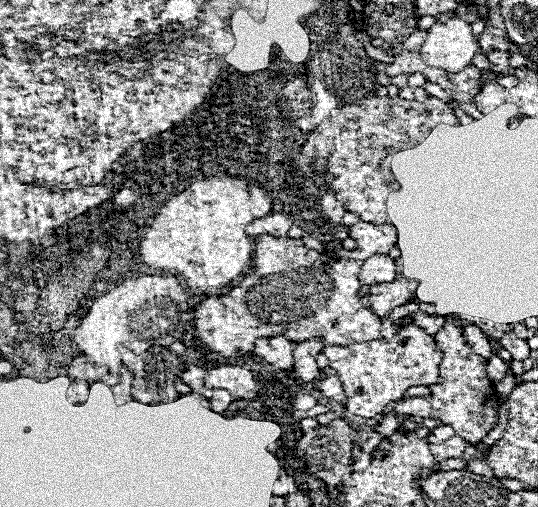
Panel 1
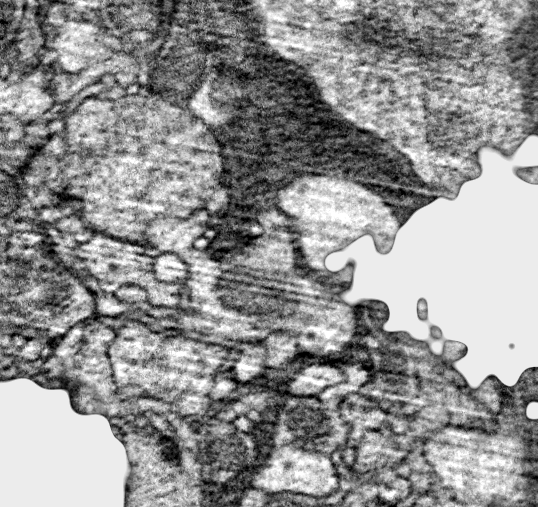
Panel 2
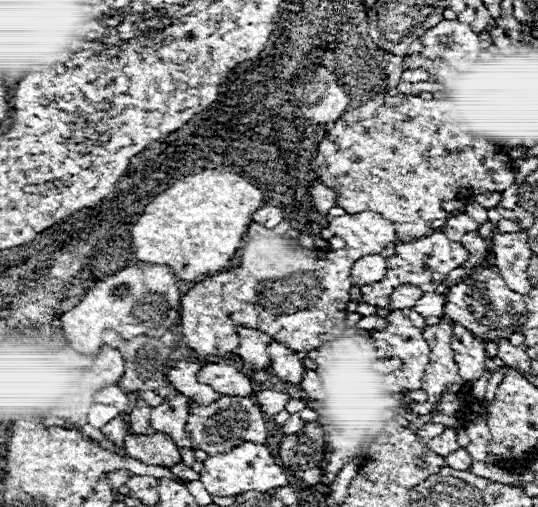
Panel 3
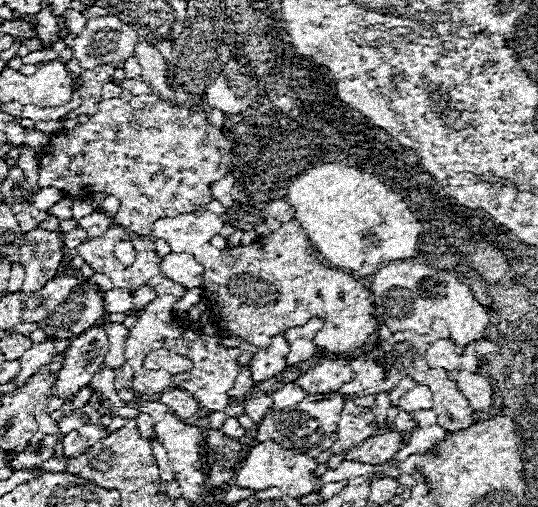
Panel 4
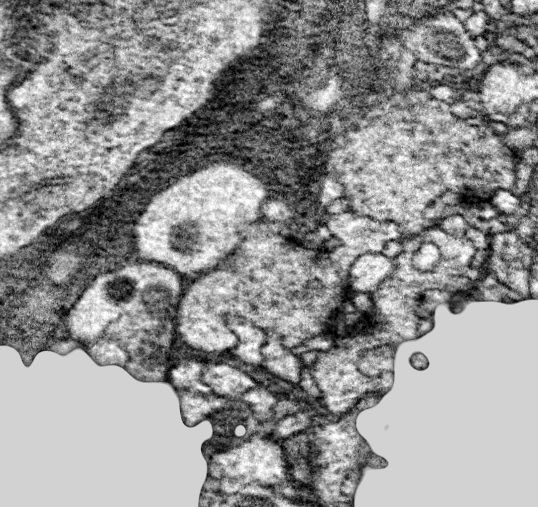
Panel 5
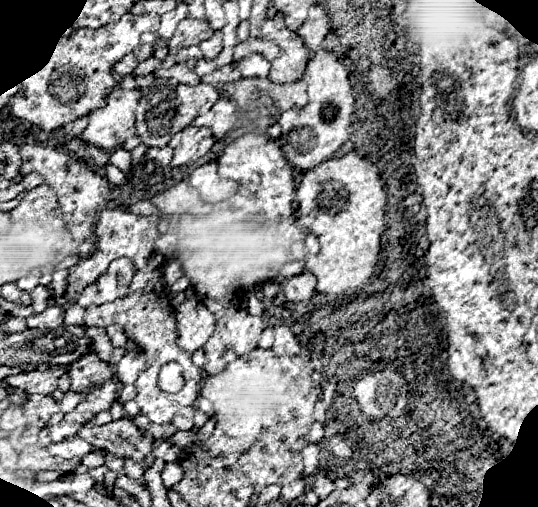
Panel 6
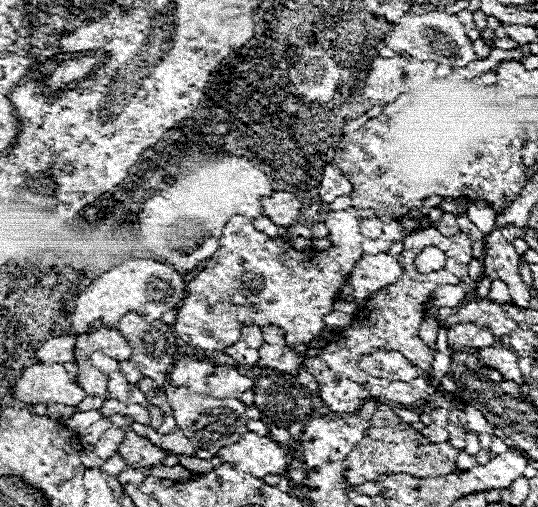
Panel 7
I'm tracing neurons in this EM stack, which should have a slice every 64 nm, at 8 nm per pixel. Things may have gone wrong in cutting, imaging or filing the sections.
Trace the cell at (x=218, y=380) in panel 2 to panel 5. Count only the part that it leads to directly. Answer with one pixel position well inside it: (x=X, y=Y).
(x=307, y=384)

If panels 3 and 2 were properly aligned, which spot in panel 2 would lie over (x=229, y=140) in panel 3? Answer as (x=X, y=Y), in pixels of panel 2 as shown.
(x=308, y=140)

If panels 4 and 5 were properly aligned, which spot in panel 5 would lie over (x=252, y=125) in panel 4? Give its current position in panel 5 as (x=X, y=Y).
(x=300, y=127)

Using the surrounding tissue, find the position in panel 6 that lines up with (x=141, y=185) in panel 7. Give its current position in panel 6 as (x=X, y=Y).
(x=400, y=191)

